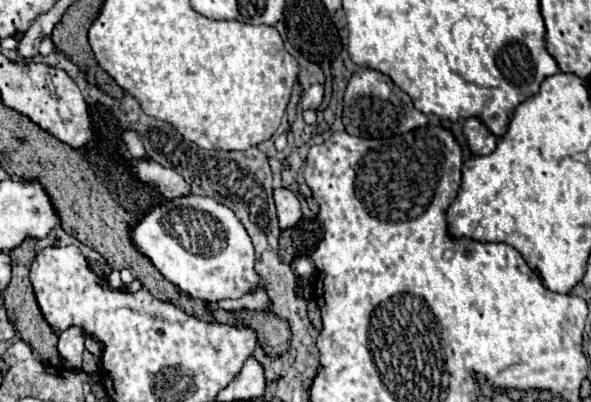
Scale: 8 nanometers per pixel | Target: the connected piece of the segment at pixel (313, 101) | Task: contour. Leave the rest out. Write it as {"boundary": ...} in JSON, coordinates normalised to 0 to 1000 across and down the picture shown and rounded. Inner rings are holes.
{"boundary":[[[541,209],[525,214],[525,224],[518,224],[511,234],[511,269],[514,274],[538,274],[538,264],[545,259],[548,244],[548,219]]]}

